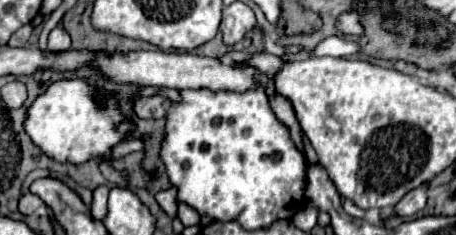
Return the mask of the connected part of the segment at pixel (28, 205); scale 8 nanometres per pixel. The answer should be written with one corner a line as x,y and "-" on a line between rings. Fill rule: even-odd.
29,192
29,194
21,196
21,200
19,200
19,212
21,212
21,214
33,214
41,204
43,204
41,198
37,198
35,194

